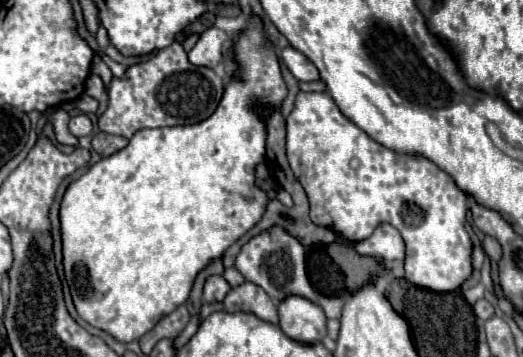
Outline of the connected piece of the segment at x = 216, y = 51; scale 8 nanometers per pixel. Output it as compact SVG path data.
M208 28L200 34L196 46L188 52L188 58L194 66L206 66L206 68L216 68L222 60L222 48L224 42L228 40L228 34L220 28Z

